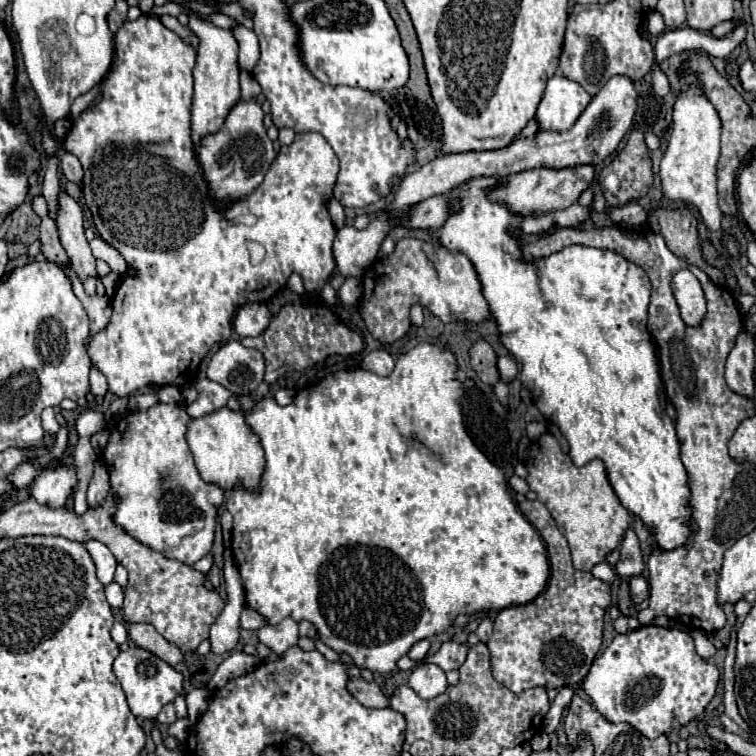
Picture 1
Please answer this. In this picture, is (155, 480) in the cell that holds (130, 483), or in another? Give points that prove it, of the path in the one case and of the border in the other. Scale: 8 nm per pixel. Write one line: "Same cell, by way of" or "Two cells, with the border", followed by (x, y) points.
Same cell, by way of (143, 481)

